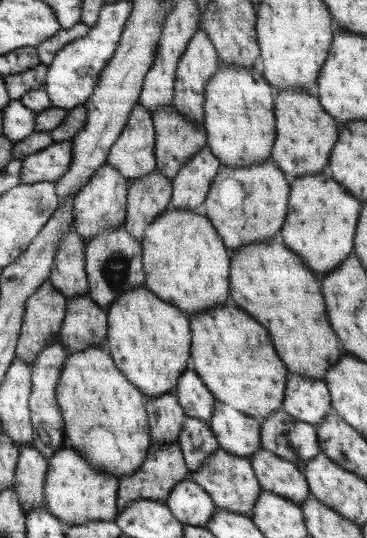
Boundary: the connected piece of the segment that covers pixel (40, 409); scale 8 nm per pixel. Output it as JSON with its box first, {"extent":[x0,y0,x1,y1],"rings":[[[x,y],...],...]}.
{"extent":[29,342,68,459],"rings":[[[50,342],[37,356],[37,359],[31,364],[31,394],[30,409],[31,420],[35,435],[29,444],[31,448],[38,449],[39,454],[46,459],[51,458],[60,448],[66,446],[64,436],[64,420],[62,419],[61,409],[56,401],[55,387],[60,380],[61,370],[68,353],[63,350],[63,346],[58,342]]]}

